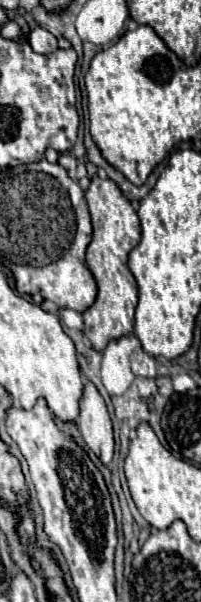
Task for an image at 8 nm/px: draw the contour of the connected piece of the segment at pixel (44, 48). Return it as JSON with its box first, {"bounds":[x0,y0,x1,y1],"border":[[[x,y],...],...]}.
{"bounds":[28,27,58,55],"border":[[[34,27],[30,37],[28,37],[28,43],[30,47],[36,51],[36,53],[42,53],[42,55],[48,55],[48,53],[54,53],[58,49],[58,43],[56,43],[56,37],[42,29],[42,27]]]}

